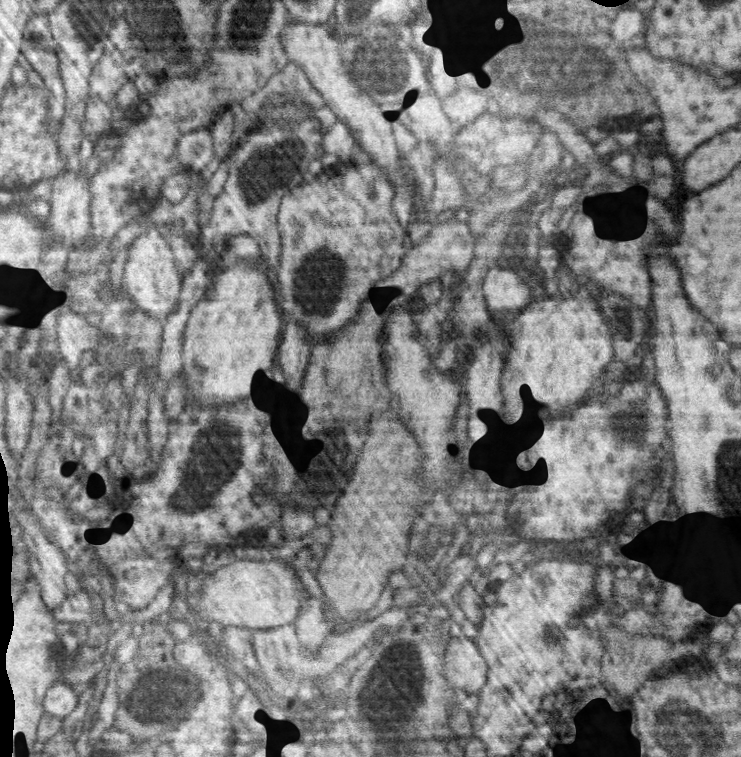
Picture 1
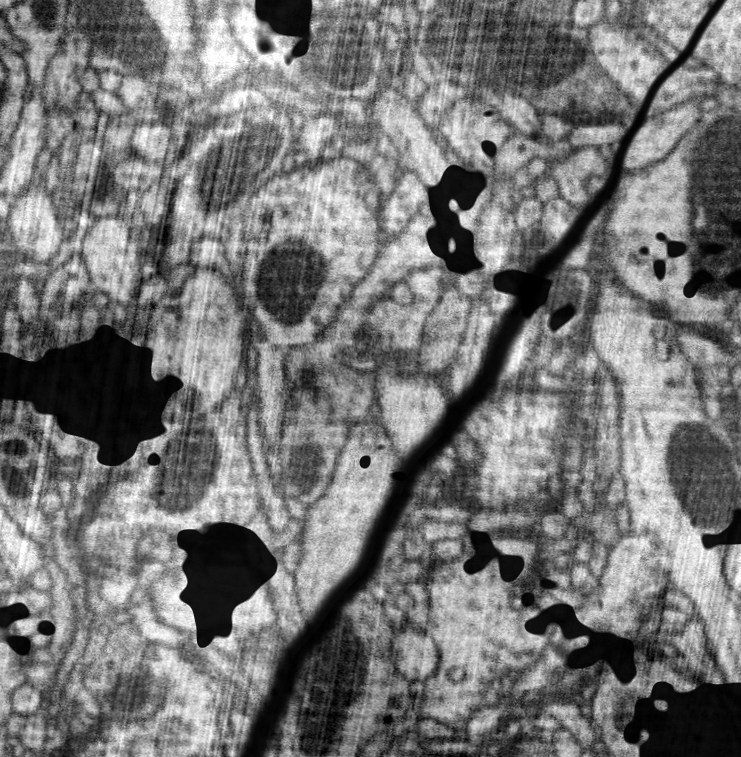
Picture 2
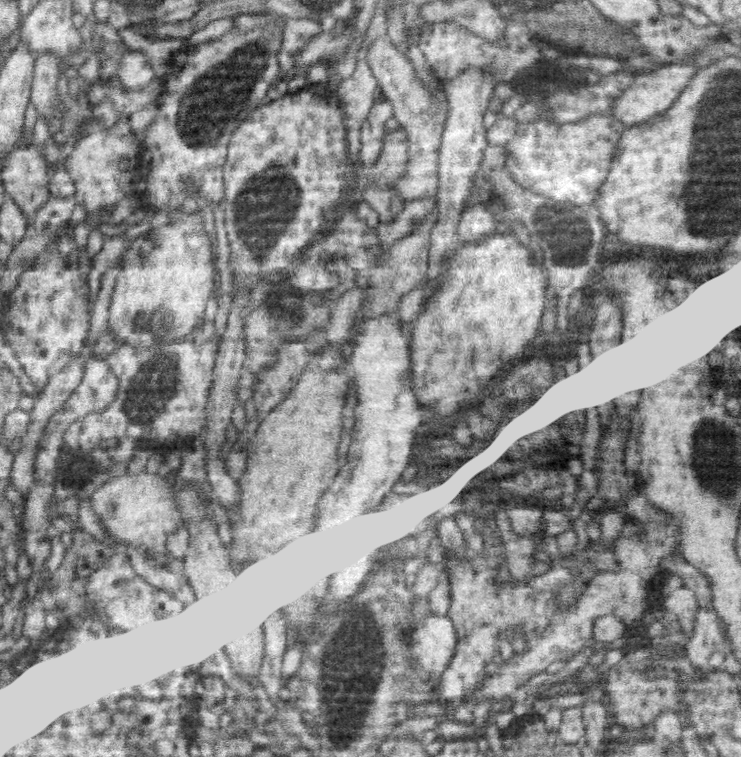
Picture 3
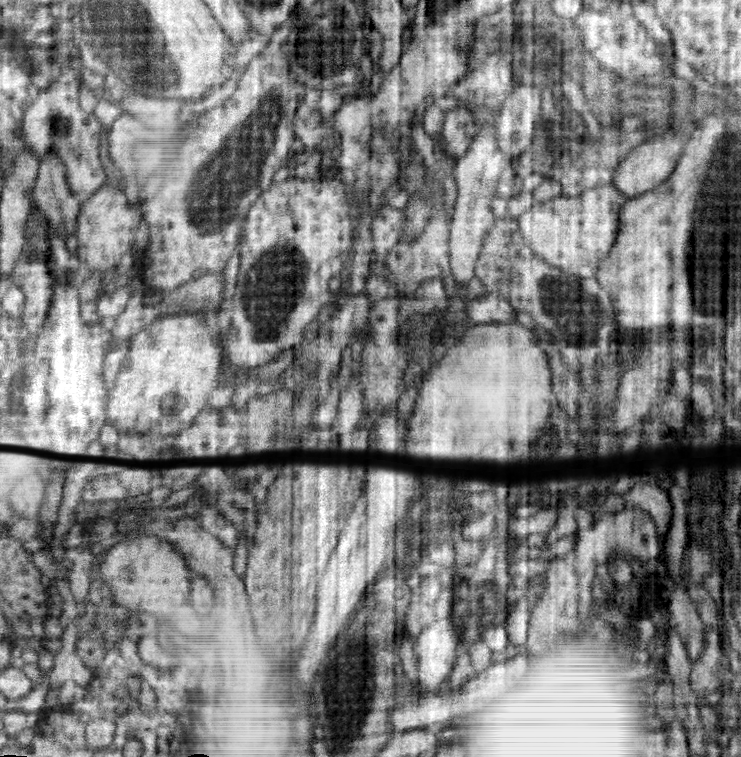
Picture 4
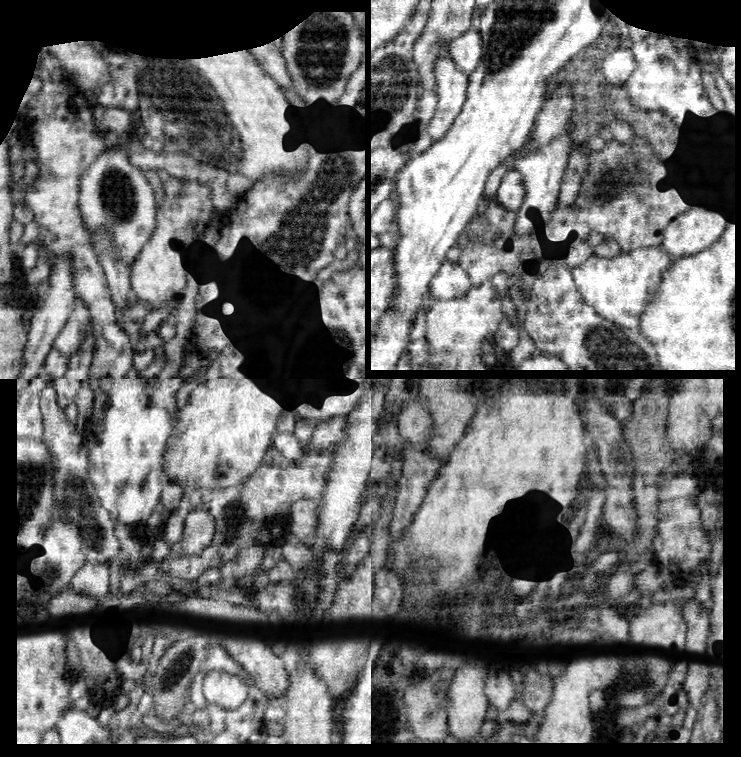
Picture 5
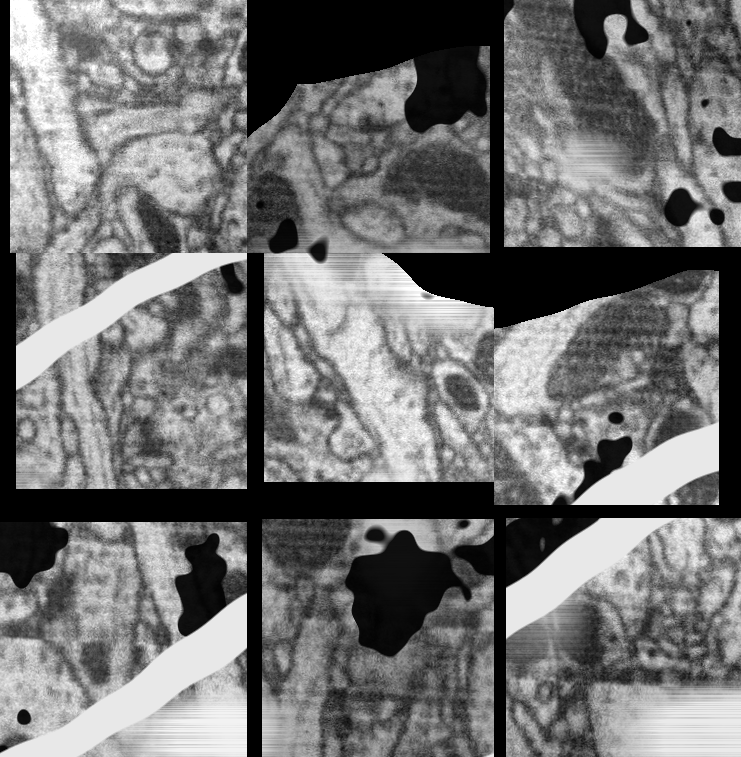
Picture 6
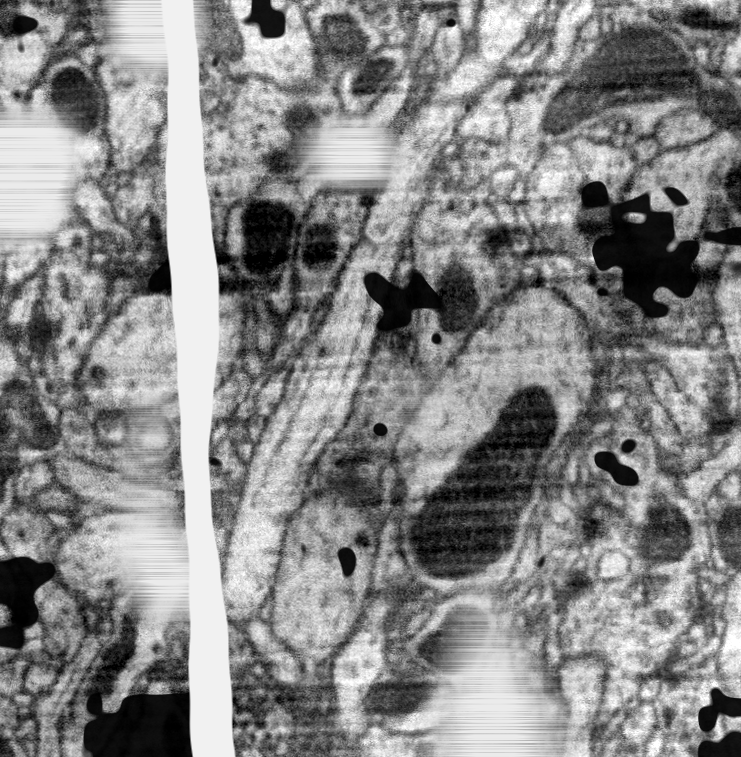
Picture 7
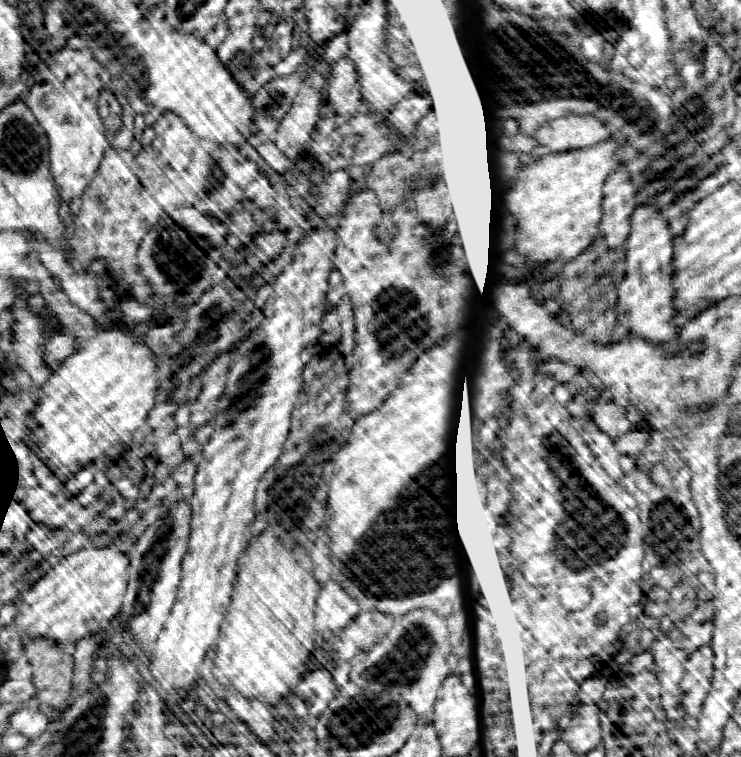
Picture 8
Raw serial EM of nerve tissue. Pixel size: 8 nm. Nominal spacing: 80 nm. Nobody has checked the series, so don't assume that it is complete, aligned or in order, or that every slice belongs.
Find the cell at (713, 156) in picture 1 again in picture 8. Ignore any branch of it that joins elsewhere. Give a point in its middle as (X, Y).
(569, 133)

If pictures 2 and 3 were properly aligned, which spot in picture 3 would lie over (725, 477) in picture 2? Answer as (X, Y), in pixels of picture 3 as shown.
(738, 462)

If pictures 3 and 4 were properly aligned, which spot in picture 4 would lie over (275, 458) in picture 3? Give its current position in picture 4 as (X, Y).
(293, 506)

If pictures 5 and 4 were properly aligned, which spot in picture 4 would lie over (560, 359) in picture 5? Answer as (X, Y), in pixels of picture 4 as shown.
(510, 302)

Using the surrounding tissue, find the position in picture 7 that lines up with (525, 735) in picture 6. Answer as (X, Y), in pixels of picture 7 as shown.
(311, 350)

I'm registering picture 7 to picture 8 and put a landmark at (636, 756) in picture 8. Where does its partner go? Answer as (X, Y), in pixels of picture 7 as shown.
(690, 756)

